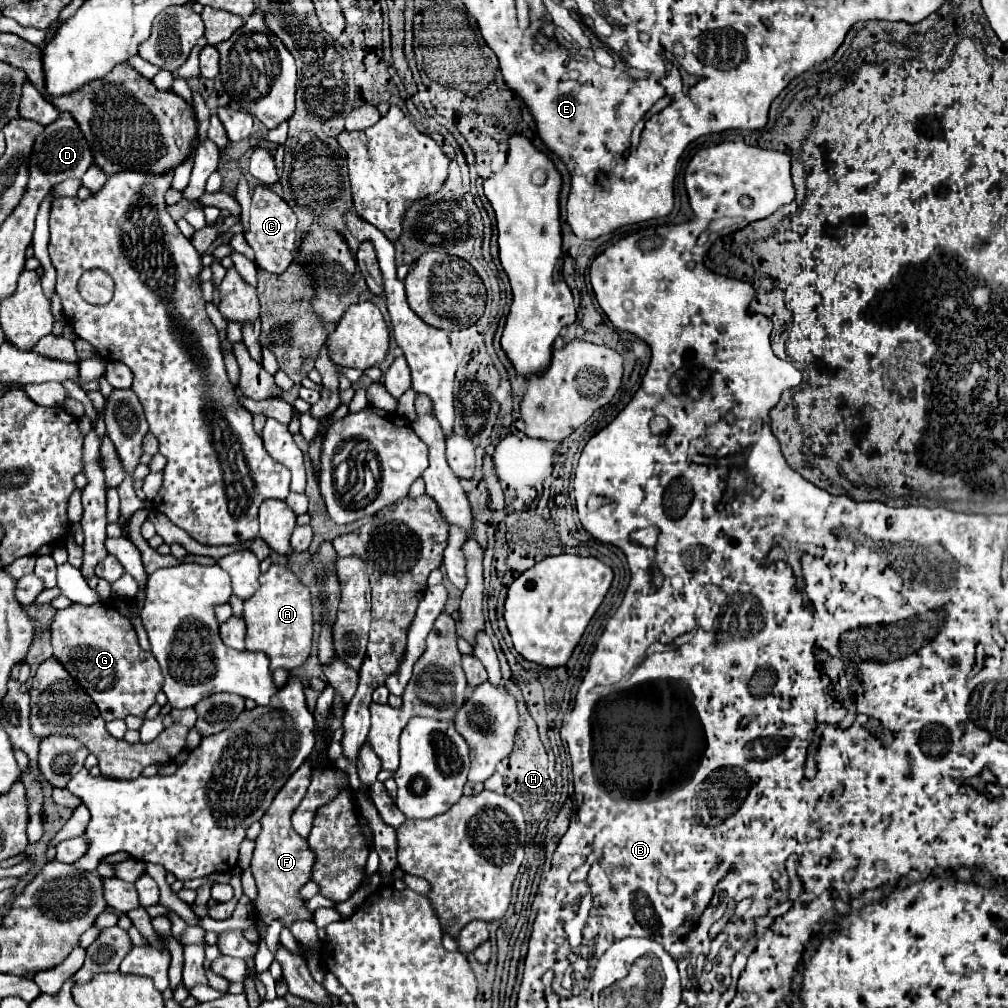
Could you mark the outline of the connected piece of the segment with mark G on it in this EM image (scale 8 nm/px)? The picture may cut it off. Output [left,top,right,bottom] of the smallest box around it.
[51,603,163,721]

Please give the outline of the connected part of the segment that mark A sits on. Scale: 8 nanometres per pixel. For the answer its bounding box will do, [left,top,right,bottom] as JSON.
[243,565,313,671]

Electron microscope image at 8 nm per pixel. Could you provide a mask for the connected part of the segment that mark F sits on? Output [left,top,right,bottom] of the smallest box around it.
[251,761,313,927]

